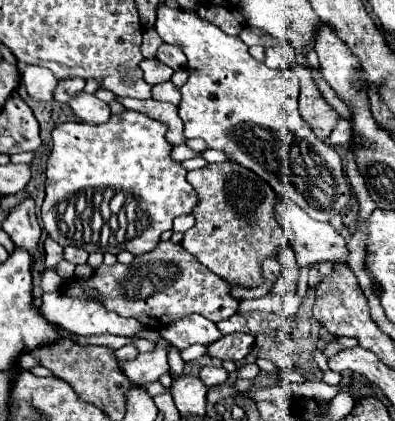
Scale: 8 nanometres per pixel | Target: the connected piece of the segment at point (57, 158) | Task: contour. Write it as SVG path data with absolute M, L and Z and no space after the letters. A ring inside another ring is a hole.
M137 111L111 115L103 125L79 121L57 125L51 133L55 145L47 159L45 201L41 207L41 219L49 237L61 247L73 245L87 253L109 251L117 255L119 251L129 251L141 255L159 243L161 233L171 229L175 217L191 215L199 203L197 193L185 179L187 171L181 163L175 163L169 157L171 145L165 141L165 131L167 125ZM101 189L119 189L125 193L125 221L119 237L105 243L105 247L101 243L89 243L83 235L83 223L77 213L81 193L95 193Z

